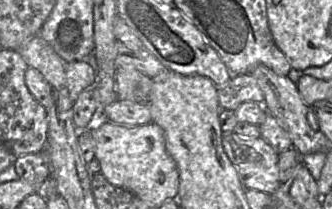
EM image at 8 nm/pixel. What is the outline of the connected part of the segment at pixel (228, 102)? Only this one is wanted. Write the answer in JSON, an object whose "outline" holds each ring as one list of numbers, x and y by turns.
{"outline":[[250,74,233,75,224,85,217,88,220,109,235,111,244,102,255,102,263,104,264,94,256,79]]}

